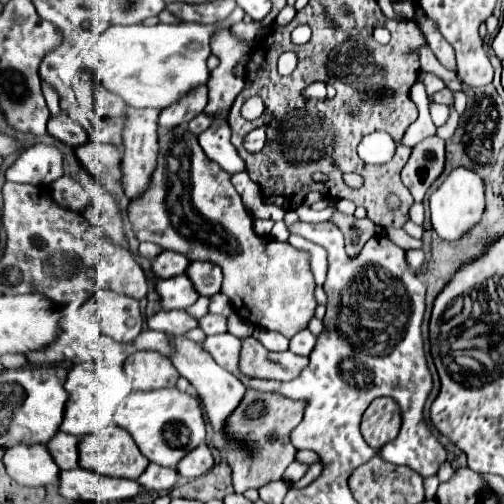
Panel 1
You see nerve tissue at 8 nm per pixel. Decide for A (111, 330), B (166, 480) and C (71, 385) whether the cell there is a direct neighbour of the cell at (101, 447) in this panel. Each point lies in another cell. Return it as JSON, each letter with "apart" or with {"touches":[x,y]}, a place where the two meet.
{"A":"apart","B":{"touches":[143,471]},"C":{"touches":[100,430]}}

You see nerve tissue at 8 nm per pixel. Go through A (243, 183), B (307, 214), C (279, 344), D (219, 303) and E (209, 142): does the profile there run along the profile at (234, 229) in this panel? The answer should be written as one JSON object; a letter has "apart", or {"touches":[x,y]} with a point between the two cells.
{"A":{"touches":[241,196]},"B":"apart","C":{"touches":[273,330]},"D":{"touches":[228,300]},"E":{"touches":[211,158]}}

